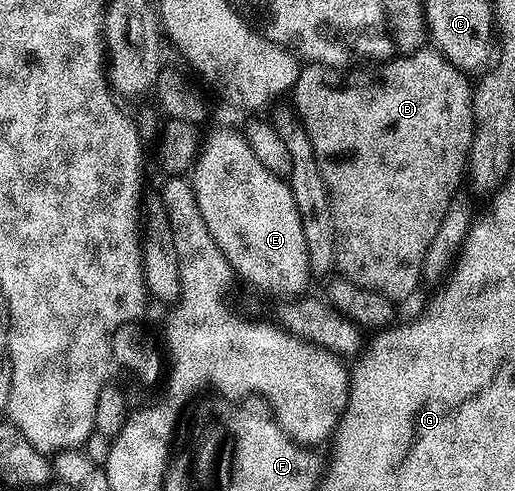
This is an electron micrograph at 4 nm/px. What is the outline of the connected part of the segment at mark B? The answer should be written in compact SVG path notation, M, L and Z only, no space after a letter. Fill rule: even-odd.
M424 47L416 53L395 55L378 63L363 63L348 69L314 63L304 64L300 68L293 90L296 113L294 116L309 135L309 143L313 143L313 155L317 155L317 167L321 167L321 175L325 179L325 187L331 200L335 228L335 263L338 272L357 287L377 291L377 295L385 295L390 301L402 303L406 297L413 296L415 288L421 285L425 251L429 251L429 243L433 243L437 236L441 219L445 219L445 211L449 211L451 201L462 190L459 188L462 185L464 188L467 177L467 162L475 138L475 116L471 106L475 94L472 82L467 82L467 77L468 74L464 70L453 67L453 63L446 61L434 47Z

